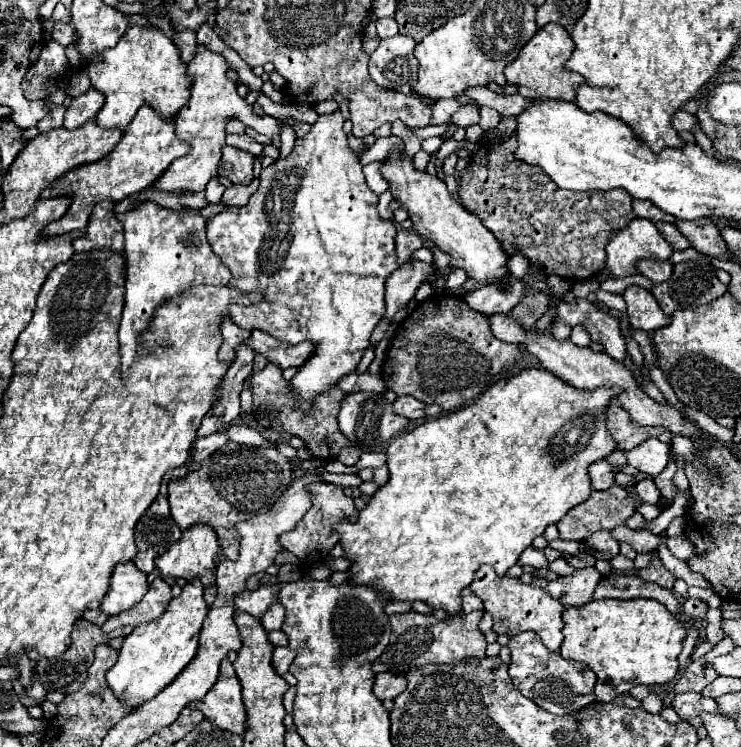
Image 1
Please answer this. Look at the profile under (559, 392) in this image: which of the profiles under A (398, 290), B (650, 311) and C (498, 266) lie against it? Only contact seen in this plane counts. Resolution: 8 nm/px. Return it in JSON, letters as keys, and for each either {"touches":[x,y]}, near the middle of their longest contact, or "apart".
{"A":"apart","B":"apart","C":"apart"}

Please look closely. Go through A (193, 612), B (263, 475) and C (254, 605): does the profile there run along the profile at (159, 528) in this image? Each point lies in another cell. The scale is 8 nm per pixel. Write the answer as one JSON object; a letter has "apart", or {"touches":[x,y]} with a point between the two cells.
{"A":"apart","B":{"touches":[172,516]},"C":"apart"}

